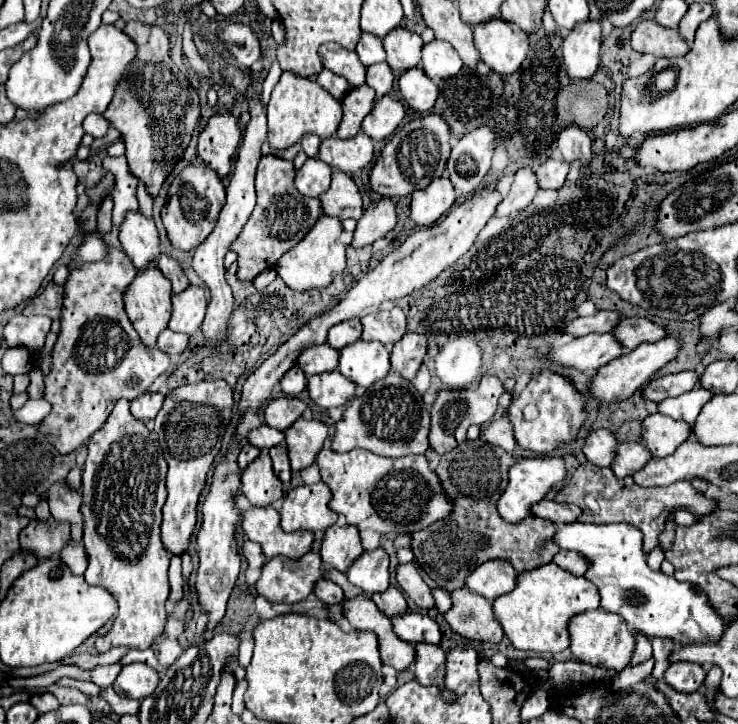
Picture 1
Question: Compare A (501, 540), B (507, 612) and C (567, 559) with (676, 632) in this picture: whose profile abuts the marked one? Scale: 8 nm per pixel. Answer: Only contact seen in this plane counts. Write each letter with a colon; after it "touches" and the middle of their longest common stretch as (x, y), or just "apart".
A: touches (555, 541)
B: touches (596, 589)
C: touches (581, 554)

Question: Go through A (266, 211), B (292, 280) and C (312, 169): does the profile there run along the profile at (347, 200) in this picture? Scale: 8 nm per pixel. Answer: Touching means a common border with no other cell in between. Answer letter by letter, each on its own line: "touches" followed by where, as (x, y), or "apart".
A: touches (321, 205)
B: touches (332, 217)
C: touches (329, 185)

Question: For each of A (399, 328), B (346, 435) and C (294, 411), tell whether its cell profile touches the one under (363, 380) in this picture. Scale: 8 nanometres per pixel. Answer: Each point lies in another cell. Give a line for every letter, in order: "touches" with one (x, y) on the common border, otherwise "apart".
A: touches (376, 340)
B: touches (379, 380)
C: apart

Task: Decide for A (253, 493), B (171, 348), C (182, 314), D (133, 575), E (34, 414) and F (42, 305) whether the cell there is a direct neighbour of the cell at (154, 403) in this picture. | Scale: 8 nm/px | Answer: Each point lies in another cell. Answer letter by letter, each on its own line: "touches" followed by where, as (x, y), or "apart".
A: apart
B: apart
C: apart
D: touches (133, 415)
E: apart
F: apart

